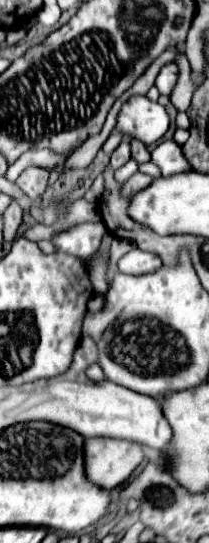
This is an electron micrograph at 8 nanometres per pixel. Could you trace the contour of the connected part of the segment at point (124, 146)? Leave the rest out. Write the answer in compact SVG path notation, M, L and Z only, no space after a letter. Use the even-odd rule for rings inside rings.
M125 137L123 141L121 141L121 145L113 151L113 155L111 155L111 167L113 169L119 169L119 167L123 167L127 161L131 159L131 149L129 149L129 139Z

